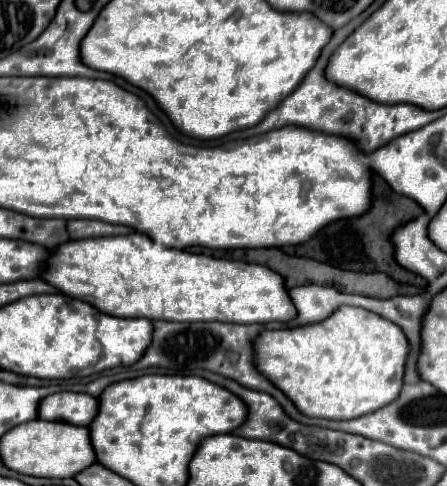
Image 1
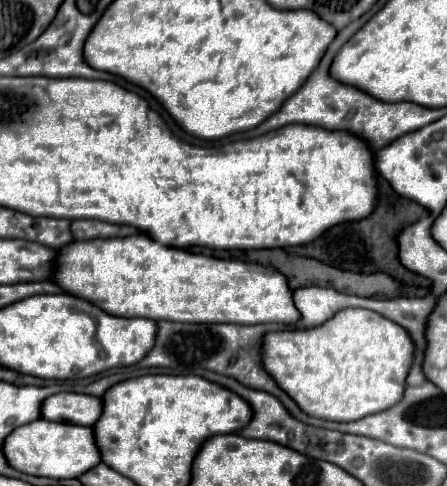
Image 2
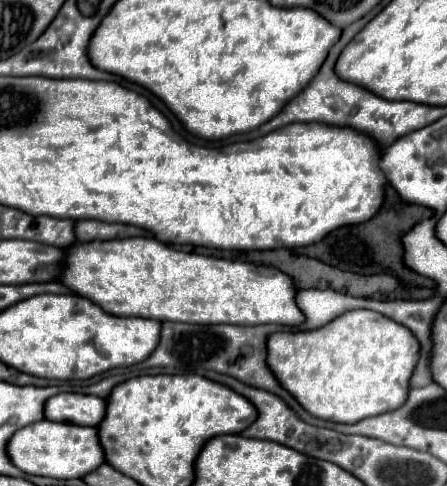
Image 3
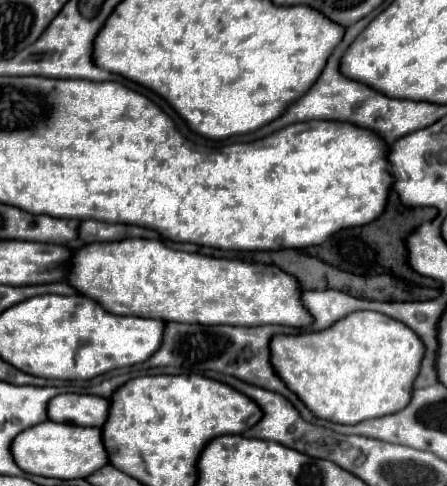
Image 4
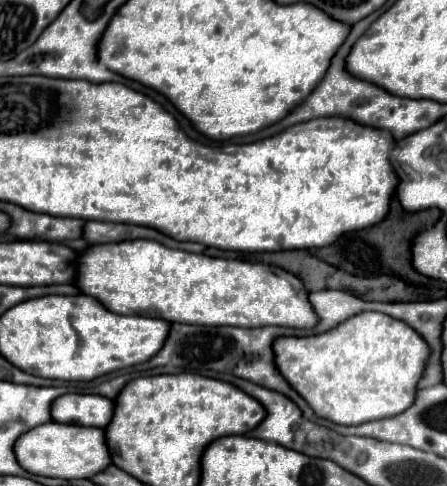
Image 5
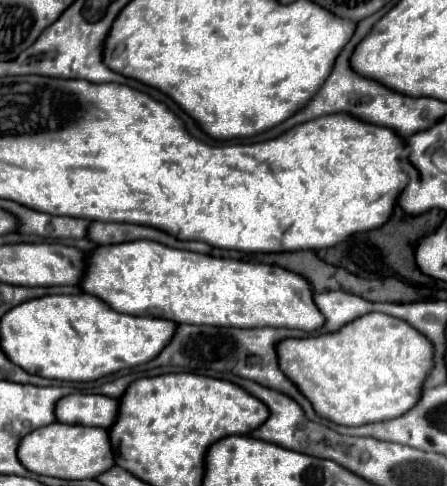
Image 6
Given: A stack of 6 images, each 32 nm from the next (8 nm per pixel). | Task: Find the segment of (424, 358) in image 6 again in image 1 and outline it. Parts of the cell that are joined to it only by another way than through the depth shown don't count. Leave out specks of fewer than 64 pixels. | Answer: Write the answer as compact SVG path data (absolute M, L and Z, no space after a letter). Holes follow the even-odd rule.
M356 306L338 308L328 320L304 324L284 330L264 330L256 336L256 368L280 388L300 412L316 418L350 420L374 412L384 404L396 400L402 388L404 362L408 356L408 340L396 324L382 316Z

